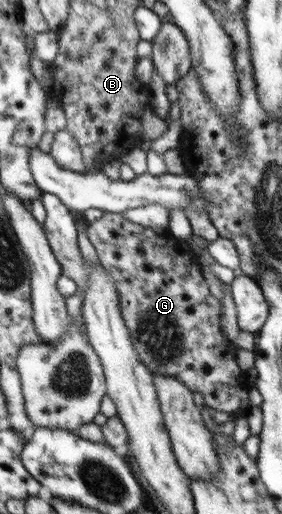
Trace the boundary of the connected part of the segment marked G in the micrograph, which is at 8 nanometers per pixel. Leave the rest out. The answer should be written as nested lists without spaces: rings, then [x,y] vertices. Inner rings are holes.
[[[109,212],[88,223],[86,232],[97,251],[101,267],[116,286],[121,314],[130,330],[132,345],[148,371],[169,375],[181,381],[191,392],[201,393],[204,405],[212,410],[236,411],[249,405],[248,389],[244,387],[251,380],[236,362],[238,347],[225,336],[221,326],[221,303],[209,290],[196,253],[187,240],[176,238],[169,231],[158,234],[128,221],[120,213]]]

